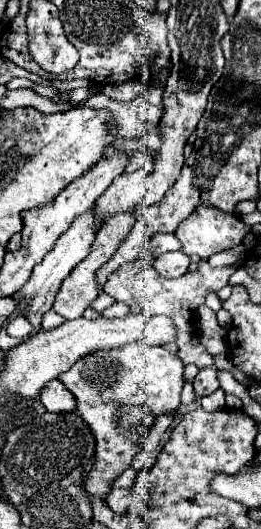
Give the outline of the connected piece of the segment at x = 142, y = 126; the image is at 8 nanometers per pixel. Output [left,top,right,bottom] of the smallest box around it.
[72,81,164,141]

